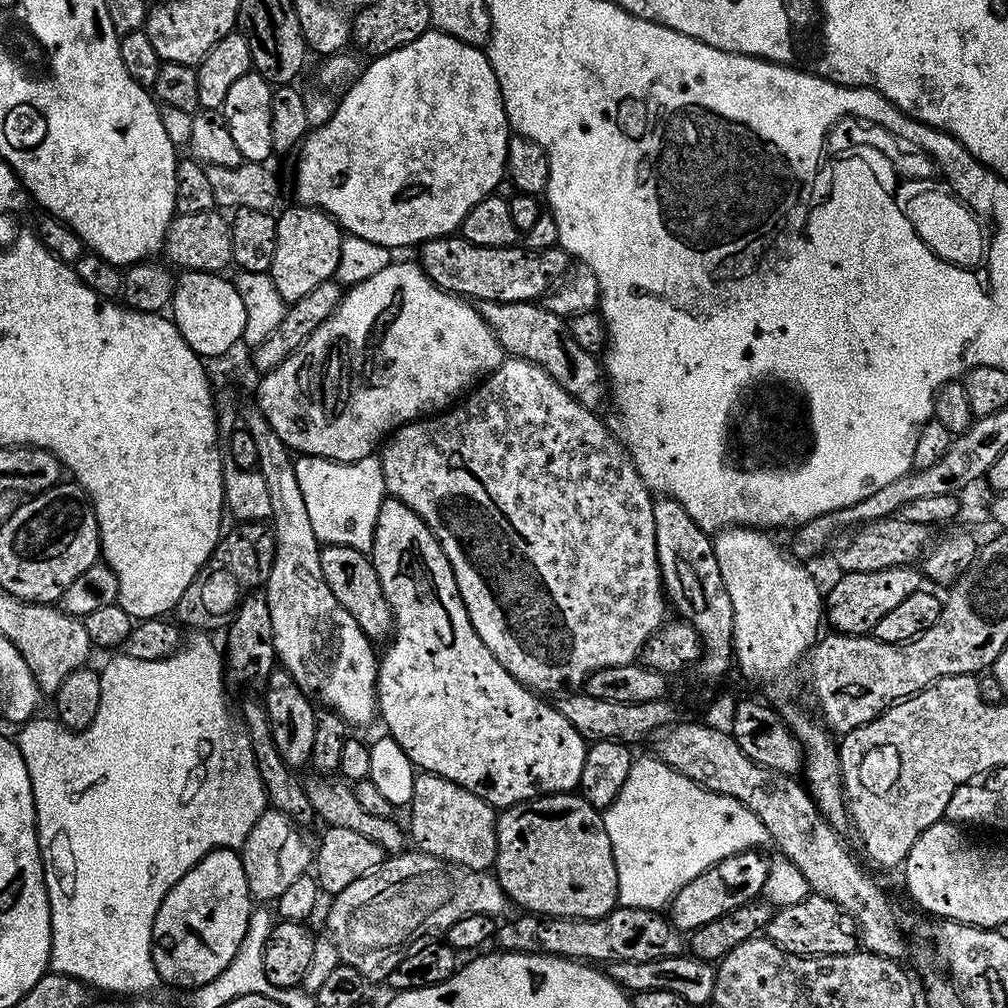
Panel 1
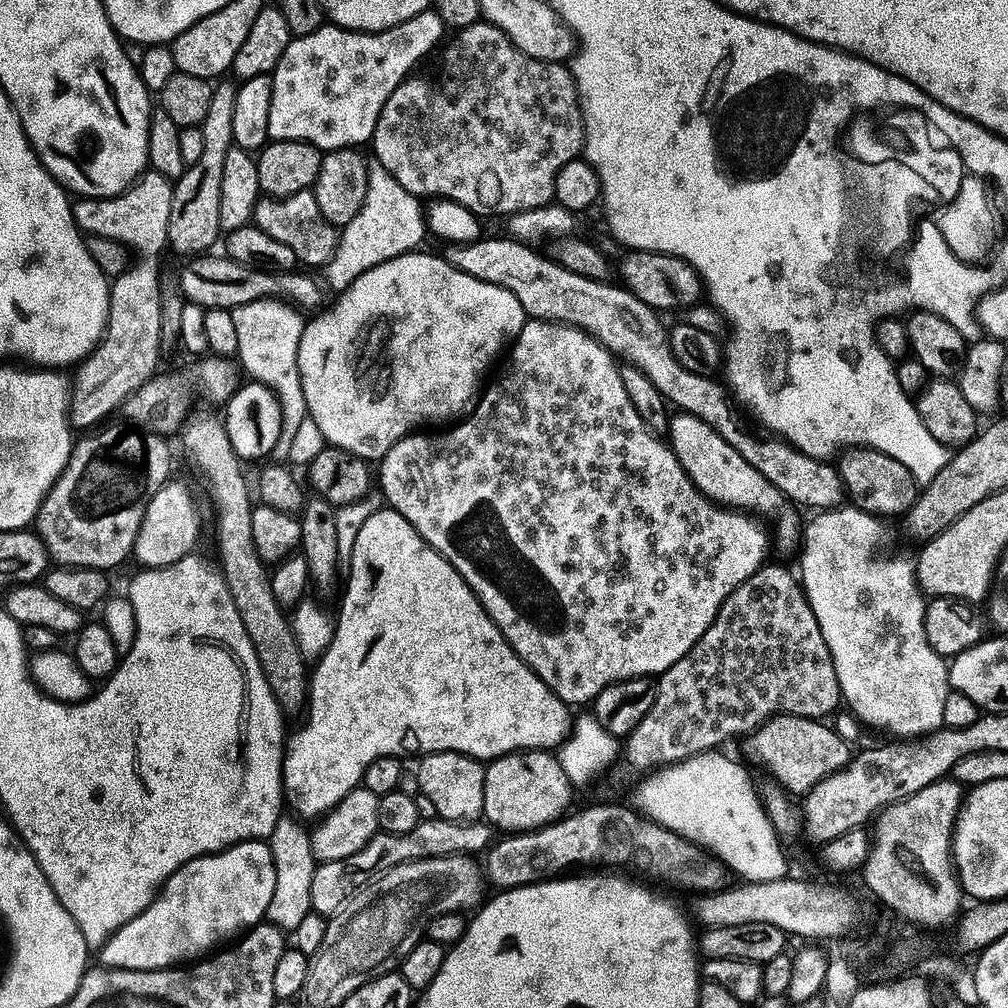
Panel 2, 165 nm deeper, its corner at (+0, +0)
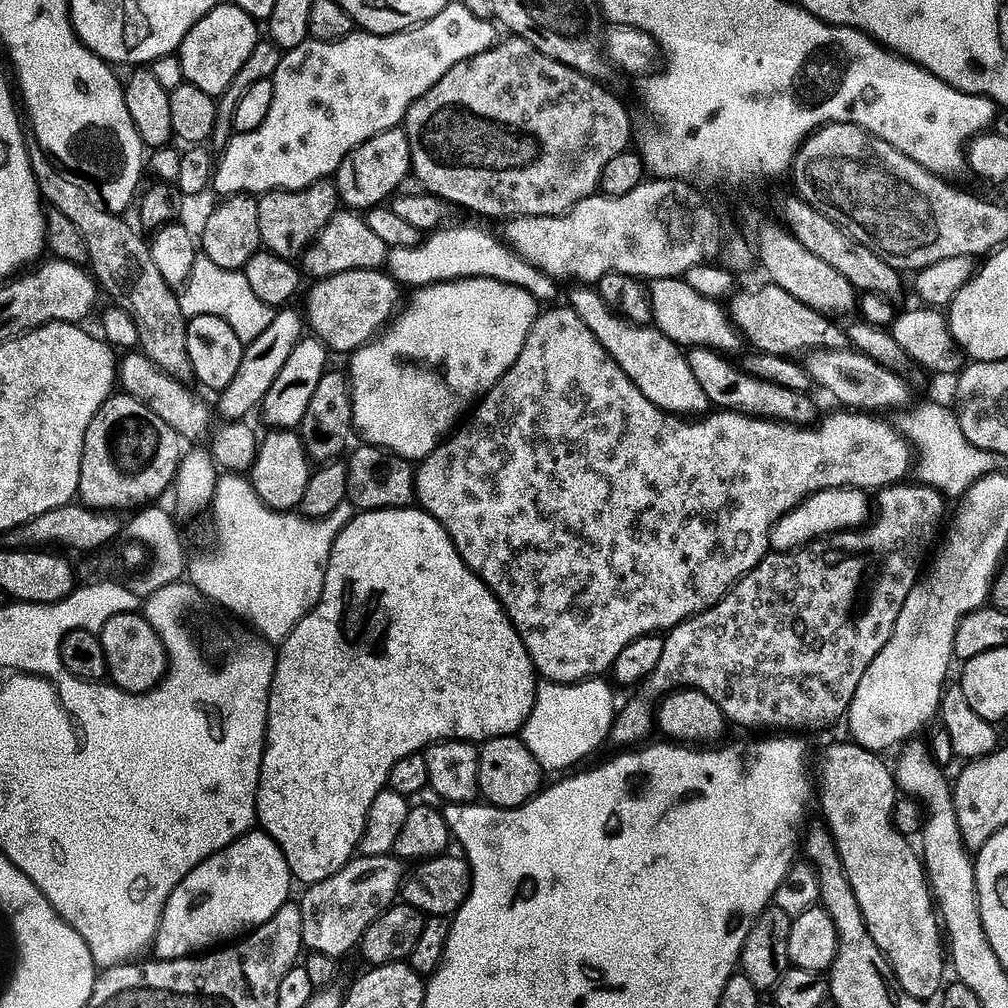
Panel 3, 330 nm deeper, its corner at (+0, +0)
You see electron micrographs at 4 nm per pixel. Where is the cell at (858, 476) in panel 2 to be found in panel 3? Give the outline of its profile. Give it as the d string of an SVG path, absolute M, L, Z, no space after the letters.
M697 347L689 351L688 365L694 371L694 376L702 385L709 403L721 411L740 412L756 419L768 419L796 427L809 427L819 417L818 410L807 393L790 390L774 382L764 381L749 376L737 365L732 366L721 353L705 347Z

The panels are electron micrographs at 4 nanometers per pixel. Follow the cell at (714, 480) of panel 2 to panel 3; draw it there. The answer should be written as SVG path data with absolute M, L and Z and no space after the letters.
M576 286L572 292L570 306L586 322L586 326L602 342L602 346L618 362L618 366L658 406L669 416L681 418L700 418L709 411L710 403L701 383L694 376L694 371L688 365L688 357L680 345L664 337L655 326L632 324L616 315L601 298L599 291L588 286Z

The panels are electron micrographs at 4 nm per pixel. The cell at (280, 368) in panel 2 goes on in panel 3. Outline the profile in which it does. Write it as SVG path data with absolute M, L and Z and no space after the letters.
M203 254L197 255L194 270L179 297L184 316L222 318L222 322L226 322L226 326L230 326L230 330L238 334L245 346L255 345L262 338L274 315L274 310L254 295L254 289L250 287L250 282L246 282L243 271L221 272L220 268L214 266L214 262L210 262L210 258Z

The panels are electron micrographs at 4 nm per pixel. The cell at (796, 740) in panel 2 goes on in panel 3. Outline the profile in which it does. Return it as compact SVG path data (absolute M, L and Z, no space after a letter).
M855 742L832 744L820 756L820 780L818 776L818 804L824 811L823 823L836 842L844 873L848 876L854 898L862 910L862 918L870 930L870 936L888 959L893 974L902 990L925 1002L935 1001L945 987L946 940L938 921L938 910L930 881L926 875L921 853L912 849L913 841L900 832L892 822L898 803L898 785L893 769L883 755L871 752Z

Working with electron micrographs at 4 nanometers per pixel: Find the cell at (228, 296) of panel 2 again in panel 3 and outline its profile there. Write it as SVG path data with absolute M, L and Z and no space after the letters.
M350 270L346 274L334 274L325 280L315 281L311 286L313 288L308 292L306 324L311 335L323 342L325 348L332 354L336 352L351 354L371 344L388 327L402 304L401 286L393 281L384 270Z

